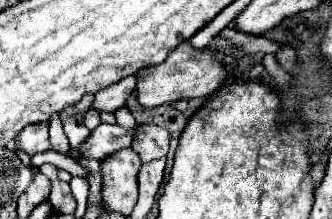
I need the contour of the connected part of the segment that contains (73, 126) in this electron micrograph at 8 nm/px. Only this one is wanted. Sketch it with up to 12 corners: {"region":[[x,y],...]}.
{"region":[[84,94],[78,104],[62,110],[63,129],[72,150],[90,135],[76,116],[88,112],[94,96]]}

